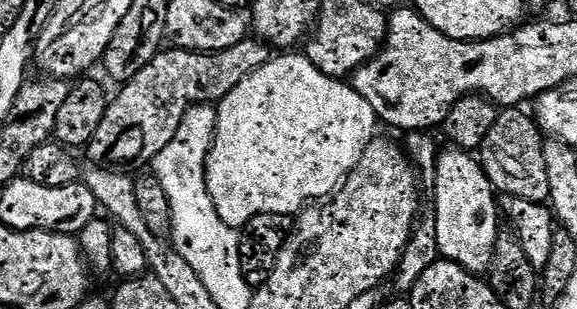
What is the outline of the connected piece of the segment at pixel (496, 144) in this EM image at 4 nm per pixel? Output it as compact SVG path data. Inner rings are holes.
M510 106L499 111L492 130L488 130L482 143L480 163L486 171L486 177L499 193L535 202L546 202L550 200L550 186L543 133L539 125L533 119L530 121L522 110L521 107Z

